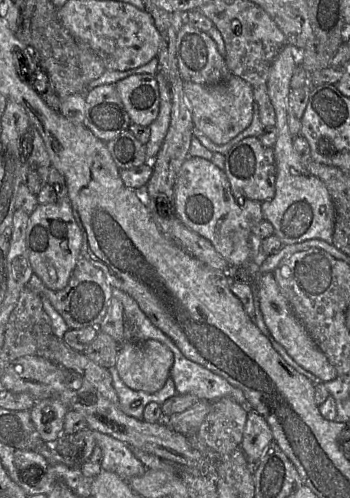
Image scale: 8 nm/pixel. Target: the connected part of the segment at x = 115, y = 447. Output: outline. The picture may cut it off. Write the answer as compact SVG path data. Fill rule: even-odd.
M93 431L93 436L102 451L102 470L114 472L128 482L146 471L143 463L124 442L98 431Z

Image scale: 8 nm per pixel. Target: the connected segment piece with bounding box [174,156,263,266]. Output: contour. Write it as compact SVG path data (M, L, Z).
M188 156L181 165L174 184L175 213L191 230L208 239L216 251L233 266L251 263L251 226L262 218L261 202L238 200L224 170L211 160Z

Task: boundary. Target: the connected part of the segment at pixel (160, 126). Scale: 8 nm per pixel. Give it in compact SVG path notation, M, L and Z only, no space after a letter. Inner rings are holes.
M159 71L154 74L154 77L159 86L160 106L157 118L148 126L150 129L149 141L146 143L148 161L152 161L160 149L169 127L171 114L169 84Z

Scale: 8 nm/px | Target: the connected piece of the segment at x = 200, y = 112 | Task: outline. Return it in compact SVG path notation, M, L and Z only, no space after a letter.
M236 75L216 85L183 81L183 94L192 114L194 127L215 144L225 144L249 124L252 116L252 87Z

